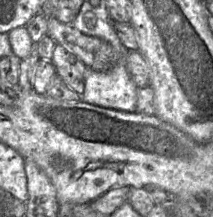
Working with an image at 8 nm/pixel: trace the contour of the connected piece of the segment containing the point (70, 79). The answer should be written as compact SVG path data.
M56 44L51 59L56 74L75 92L82 95L85 89L84 72L86 66L63 45Z

